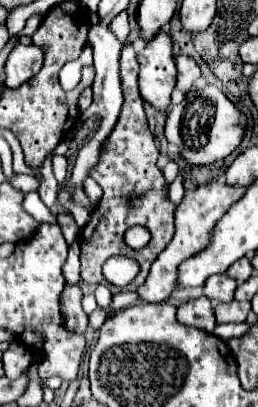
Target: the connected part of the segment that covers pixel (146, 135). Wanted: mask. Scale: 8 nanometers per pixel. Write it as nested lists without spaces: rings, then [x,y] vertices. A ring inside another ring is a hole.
[[[125,45],[123,51],[121,51],[121,87],[123,87],[123,97],[125,97],[125,103],[121,107],[121,115],[119,115],[119,121],[115,125],[115,129],[109,133],[107,141],[103,141],[103,149],[101,149],[101,155],[99,155],[99,165],[95,169],[91,169],[91,177],[101,185],[103,189],[103,197],[101,201],[97,203],[97,207],[91,211],[91,221],[81,229],[81,277],[87,281],[87,283],[107,283],[107,287],[117,293],[121,291],[121,287],[115,287],[111,285],[105,277],[103,277],[103,263],[113,257],[113,255],[123,255],[123,257],[131,257],[139,263],[139,275],[135,281],[131,281],[127,287],[127,291],[135,291],[147,277],[149,273],[149,267],[151,263],[157,259],[157,255],[169,245],[169,241],[173,239],[173,233],[175,233],[175,205],[169,201],[169,185],[161,173],[161,169],[157,167],[157,159],[159,159],[159,149],[155,145],[155,137],[153,133],[149,131],[149,125],[147,125],[147,117],[145,117],[145,109],[143,109],[143,99],[139,97],[139,87],[137,87],[137,71],[139,71],[139,65],[137,65],[137,59],[135,59],[135,51],[131,45]],[[133,225],[145,225],[149,231],[151,231],[151,243],[141,249],[141,253],[129,253],[127,245],[123,243],[123,233],[133,227]]]

